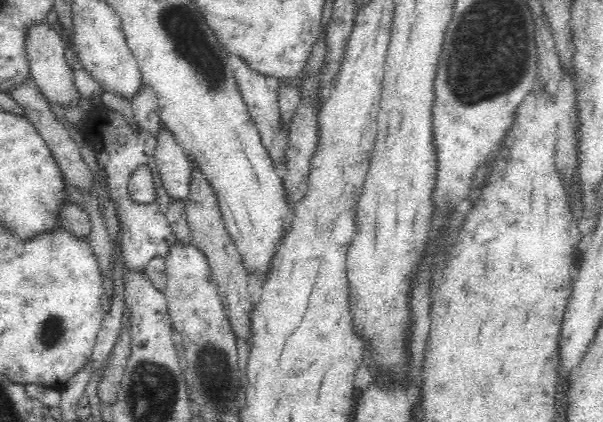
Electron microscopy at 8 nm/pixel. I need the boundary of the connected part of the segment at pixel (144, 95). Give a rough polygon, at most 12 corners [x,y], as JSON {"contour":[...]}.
{"contour":[[144,86],[131,101],[134,122],[156,137],[163,123],[156,94]]}

